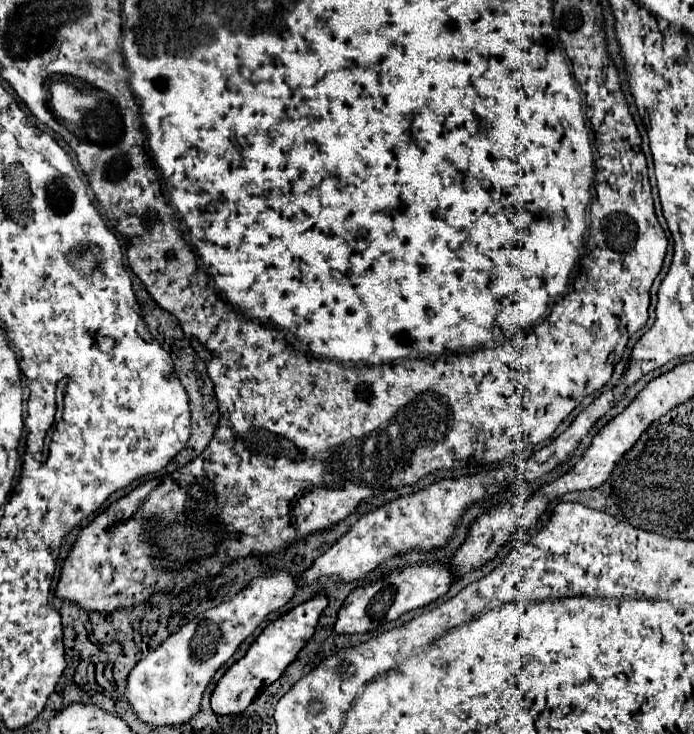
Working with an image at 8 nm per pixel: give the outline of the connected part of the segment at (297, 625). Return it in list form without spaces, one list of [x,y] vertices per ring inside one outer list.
[[[321,595],[297,605],[277,621],[269,623],[263,629],[263,633],[253,641],[253,645],[247,649],[247,653],[219,679],[211,695],[211,709],[217,715],[237,715],[245,711],[251,705],[251,701],[255,701],[263,693],[263,689],[267,689],[273,681],[277,681],[283,675],[283,671],[293,663],[293,659],[303,649],[307,639],[311,639],[317,619],[325,607],[327,599]]]

